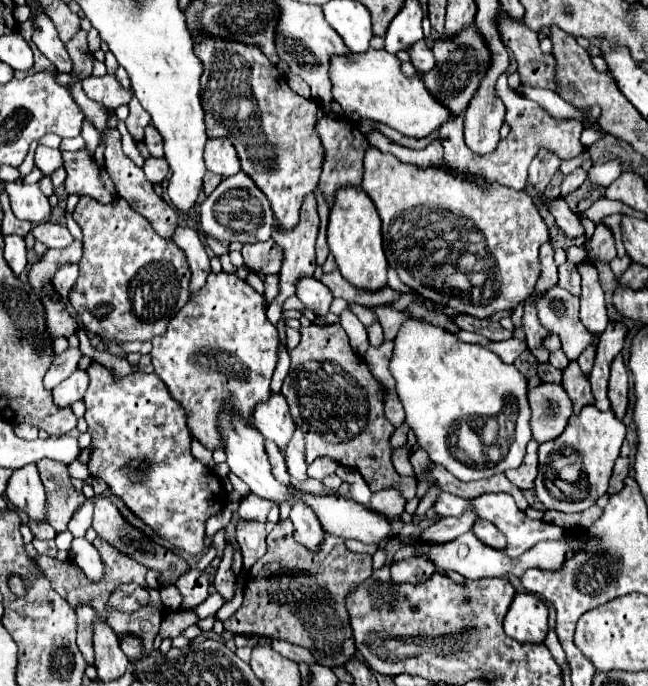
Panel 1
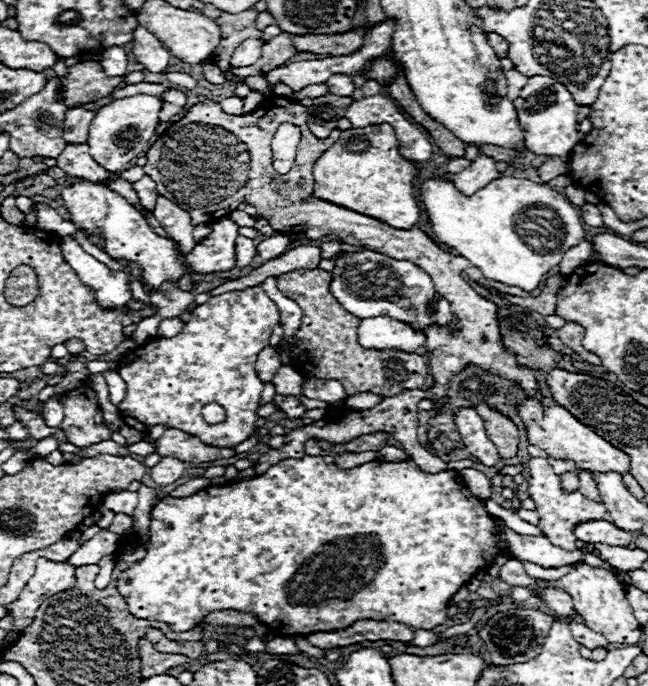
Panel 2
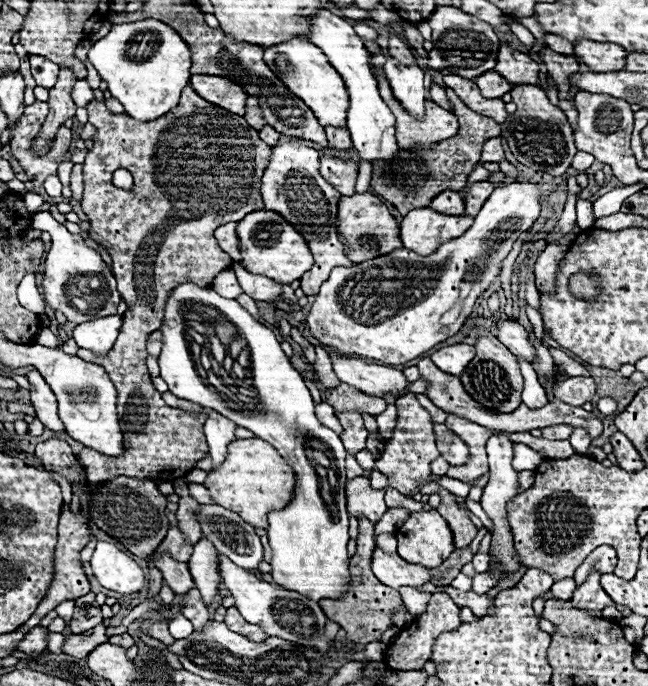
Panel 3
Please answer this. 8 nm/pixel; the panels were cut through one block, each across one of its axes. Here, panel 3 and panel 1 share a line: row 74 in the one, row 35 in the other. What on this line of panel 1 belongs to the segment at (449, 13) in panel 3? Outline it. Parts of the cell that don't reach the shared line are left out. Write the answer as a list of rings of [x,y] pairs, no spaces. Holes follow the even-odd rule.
[[[470,26],[452,40],[436,42],[432,46],[432,52],[438,60],[438,66],[432,72],[424,74],[422,80],[426,80],[426,88],[434,92],[434,96],[438,96],[438,100],[442,100],[442,104],[446,104],[450,112],[460,114],[466,110],[468,102],[474,96],[474,90],[478,90],[480,80],[486,68],[490,66],[490,50],[486,48],[486,42],[482,40],[482,36],[474,30],[474,26]]]

